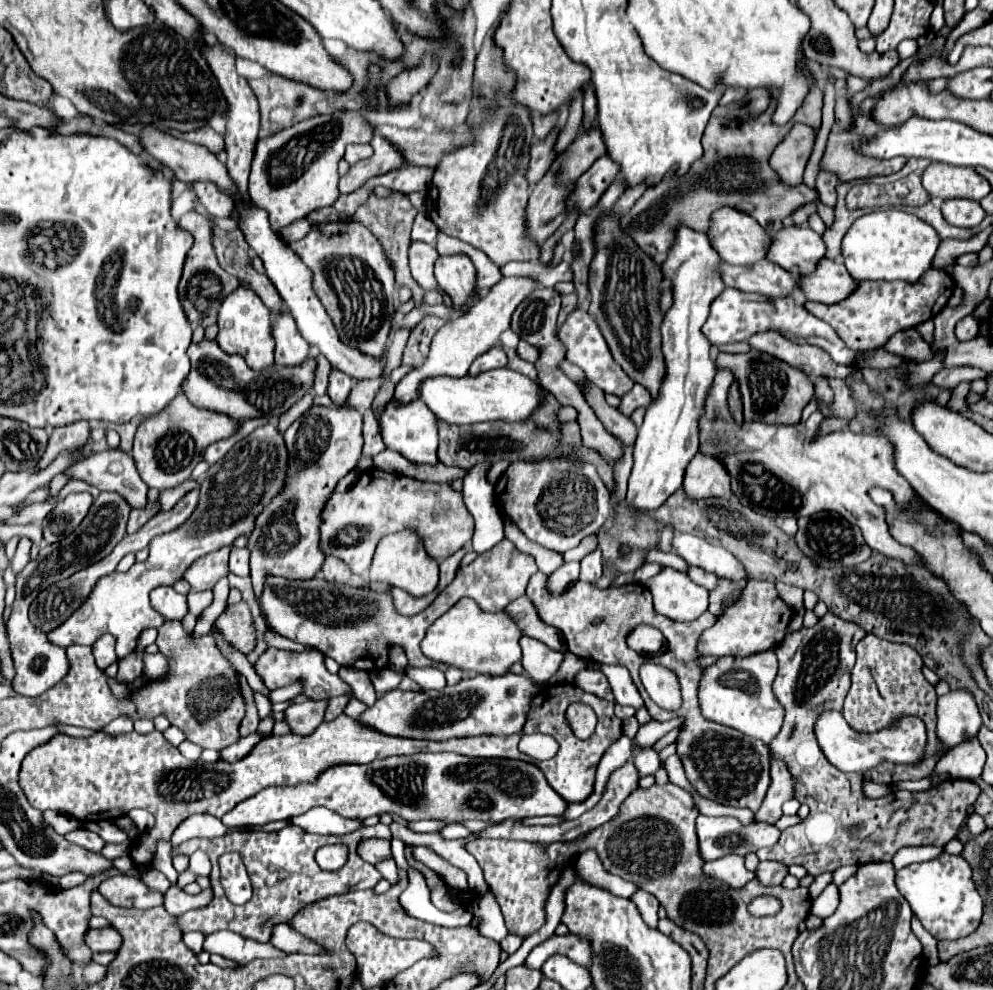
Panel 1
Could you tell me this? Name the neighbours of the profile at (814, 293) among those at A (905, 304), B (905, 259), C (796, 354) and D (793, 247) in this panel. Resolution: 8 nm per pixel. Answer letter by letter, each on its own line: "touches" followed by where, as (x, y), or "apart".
A: touches (838, 302)
B: touches (851, 276)
C: apart
D: touches (815, 269)

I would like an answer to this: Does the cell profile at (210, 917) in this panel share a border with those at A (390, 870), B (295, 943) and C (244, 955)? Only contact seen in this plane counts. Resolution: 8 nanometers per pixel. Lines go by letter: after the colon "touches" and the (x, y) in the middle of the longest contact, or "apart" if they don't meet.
A: touches (377, 870)
B: touches (273, 925)
C: touches (239, 934)

